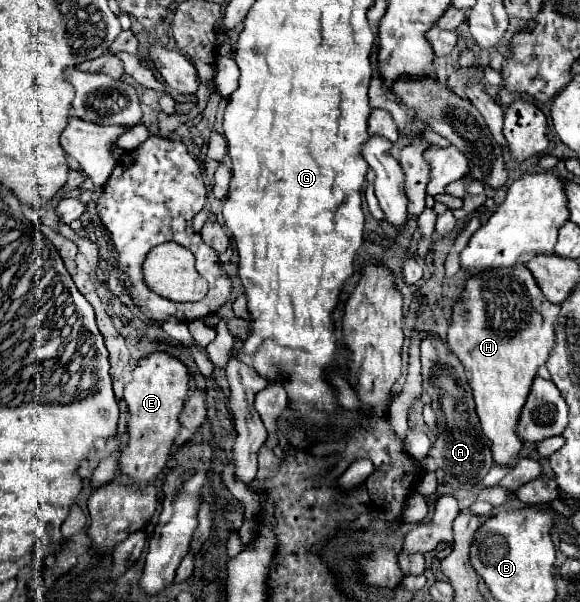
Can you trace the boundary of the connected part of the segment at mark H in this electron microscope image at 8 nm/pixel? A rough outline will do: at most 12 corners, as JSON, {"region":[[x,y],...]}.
{"region":[[526,265],[488,269],[452,301],[498,465],[554,347],[560,305]]}

